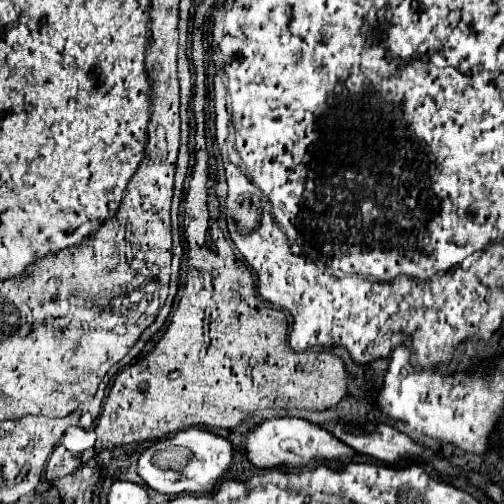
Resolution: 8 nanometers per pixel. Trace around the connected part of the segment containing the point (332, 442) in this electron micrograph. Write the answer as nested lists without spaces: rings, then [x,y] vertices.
[[[282,417],[282,419],[260,423],[246,437],[244,453],[260,469],[278,469],[278,467],[298,469],[298,467],[308,467],[314,459],[332,461],[332,459],[340,459],[342,455],[348,455],[348,457],[358,455],[346,443],[340,443],[340,439],[336,439],[332,433],[296,417]]]

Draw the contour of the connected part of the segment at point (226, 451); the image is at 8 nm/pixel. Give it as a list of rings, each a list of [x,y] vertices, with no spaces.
[[[186,429],[172,439],[158,441],[138,457],[138,475],[144,483],[166,495],[196,493],[206,495],[214,491],[216,483],[226,479],[236,463],[236,447],[230,439],[214,435],[206,429]]]

